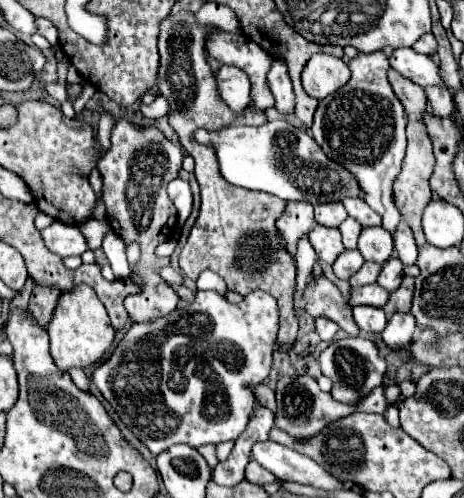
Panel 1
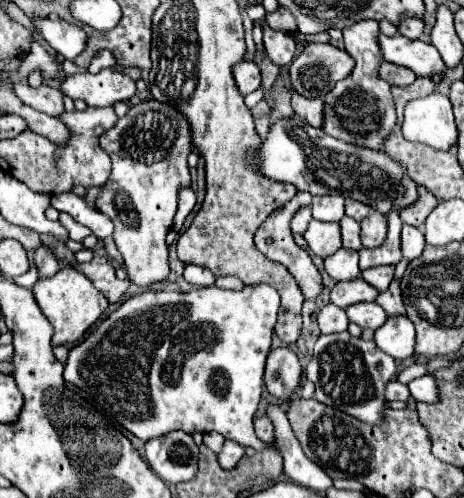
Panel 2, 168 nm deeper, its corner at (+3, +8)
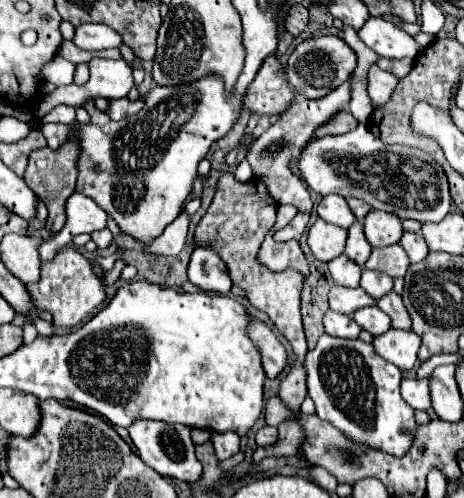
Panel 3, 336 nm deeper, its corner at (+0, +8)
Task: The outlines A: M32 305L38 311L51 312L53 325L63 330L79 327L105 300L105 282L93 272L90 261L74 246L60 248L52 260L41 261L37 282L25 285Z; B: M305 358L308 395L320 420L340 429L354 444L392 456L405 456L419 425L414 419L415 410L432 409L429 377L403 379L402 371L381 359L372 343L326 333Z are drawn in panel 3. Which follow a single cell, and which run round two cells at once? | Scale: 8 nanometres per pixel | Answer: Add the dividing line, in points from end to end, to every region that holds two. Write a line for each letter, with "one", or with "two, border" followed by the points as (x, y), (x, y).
A: one
B: two, border (403, 379), (400, 382), (401, 397), (414, 410)

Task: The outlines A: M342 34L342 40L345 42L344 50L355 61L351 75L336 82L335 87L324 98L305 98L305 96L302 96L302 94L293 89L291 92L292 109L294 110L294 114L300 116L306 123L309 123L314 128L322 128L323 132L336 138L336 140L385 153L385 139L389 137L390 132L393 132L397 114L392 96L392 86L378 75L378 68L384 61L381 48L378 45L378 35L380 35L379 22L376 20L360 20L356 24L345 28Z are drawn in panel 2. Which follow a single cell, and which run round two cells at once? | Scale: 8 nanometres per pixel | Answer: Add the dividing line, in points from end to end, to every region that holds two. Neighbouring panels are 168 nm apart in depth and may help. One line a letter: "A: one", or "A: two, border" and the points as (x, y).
A: two, border (323, 98), (323, 113), (322, 127)

